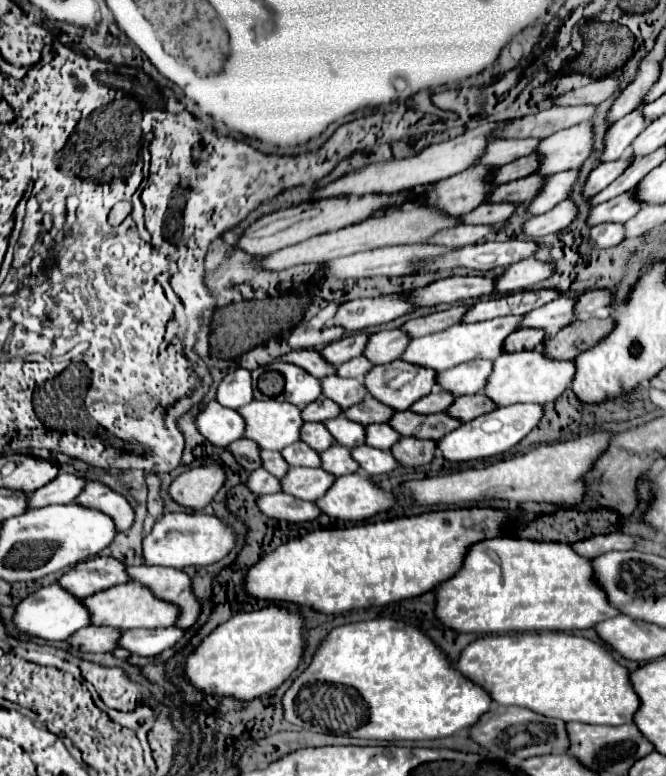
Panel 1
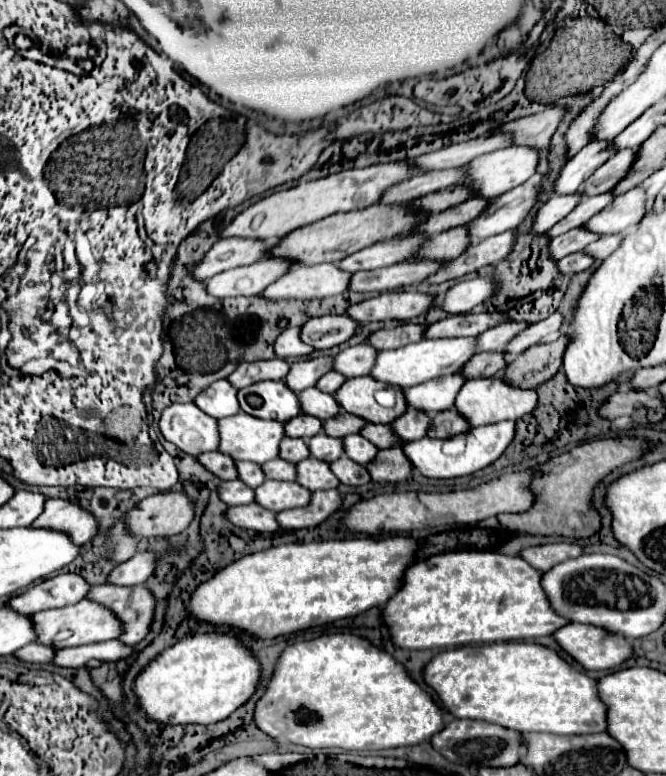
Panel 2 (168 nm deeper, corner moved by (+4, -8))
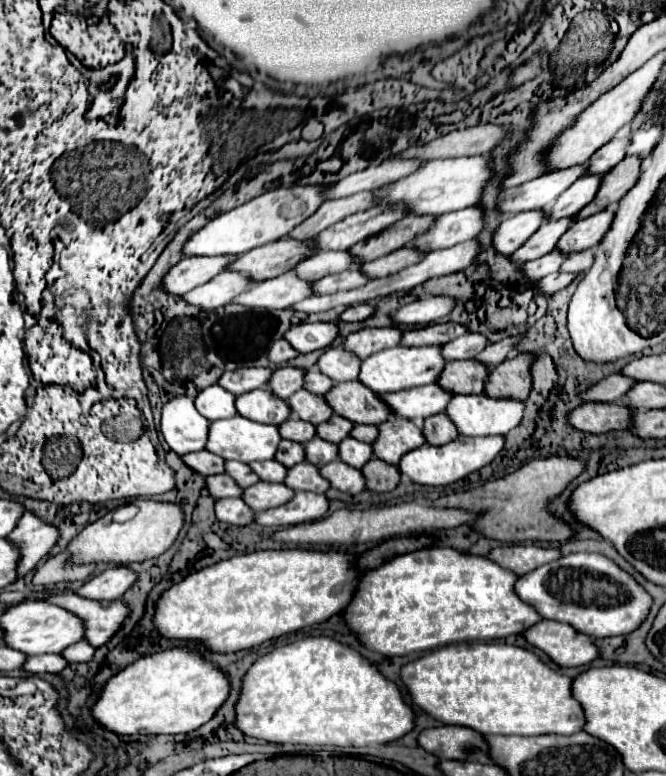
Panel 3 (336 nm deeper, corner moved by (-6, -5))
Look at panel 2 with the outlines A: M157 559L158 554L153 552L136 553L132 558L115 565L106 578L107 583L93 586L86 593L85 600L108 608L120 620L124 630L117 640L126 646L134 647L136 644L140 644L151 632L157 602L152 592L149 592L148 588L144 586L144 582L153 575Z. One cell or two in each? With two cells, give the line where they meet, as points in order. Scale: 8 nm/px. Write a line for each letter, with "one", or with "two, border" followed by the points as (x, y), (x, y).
A: two, border (106, 583), (114, 586), (143, 585)

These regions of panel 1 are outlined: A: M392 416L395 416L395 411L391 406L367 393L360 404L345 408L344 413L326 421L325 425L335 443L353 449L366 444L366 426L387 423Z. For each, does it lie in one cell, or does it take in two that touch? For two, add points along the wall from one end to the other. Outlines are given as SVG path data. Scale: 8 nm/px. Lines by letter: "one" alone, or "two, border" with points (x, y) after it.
A: two, border (342, 413), (354, 419), (365, 426)

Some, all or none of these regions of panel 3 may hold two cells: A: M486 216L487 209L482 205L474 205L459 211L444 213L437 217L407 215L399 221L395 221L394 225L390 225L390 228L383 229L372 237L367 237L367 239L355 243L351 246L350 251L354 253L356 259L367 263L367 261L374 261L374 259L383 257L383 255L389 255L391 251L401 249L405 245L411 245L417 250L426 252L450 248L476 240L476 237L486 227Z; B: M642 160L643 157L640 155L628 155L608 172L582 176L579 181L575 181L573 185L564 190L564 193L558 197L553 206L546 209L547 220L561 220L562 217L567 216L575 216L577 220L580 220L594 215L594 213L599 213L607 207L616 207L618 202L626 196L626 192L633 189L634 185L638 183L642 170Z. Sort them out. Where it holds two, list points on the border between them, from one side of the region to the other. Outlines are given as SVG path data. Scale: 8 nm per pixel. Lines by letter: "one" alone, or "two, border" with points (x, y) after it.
A: two, border (436, 217), (424, 232), (420, 233), (410, 242), (411, 244)
B: two, border (606, 172), (592, 200), (574, 215)

